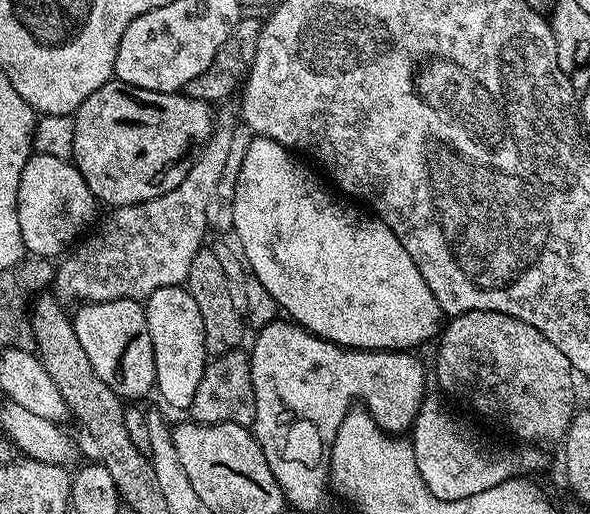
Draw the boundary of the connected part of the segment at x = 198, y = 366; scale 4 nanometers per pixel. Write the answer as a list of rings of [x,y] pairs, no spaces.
[[[183,286],[157,288],[145,300],[149,334],[153,336],[153,360],[155,361],[155,384],[160,394],[175,410],[190,411],[193,392],[201,384],[201,376],[207,367],[209,355],[205,348],[205,327],[201,324],[201,312],[197,309],[197,300]]]

